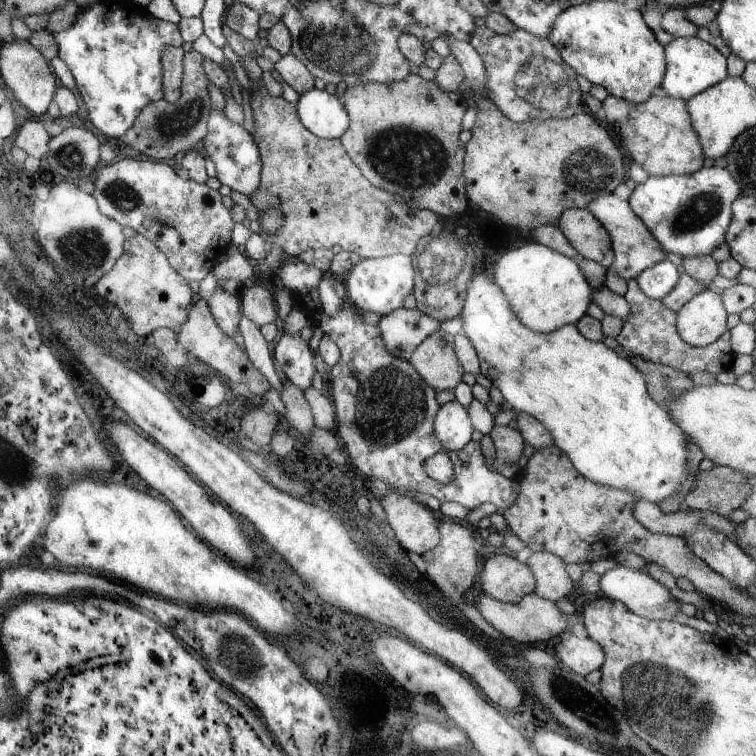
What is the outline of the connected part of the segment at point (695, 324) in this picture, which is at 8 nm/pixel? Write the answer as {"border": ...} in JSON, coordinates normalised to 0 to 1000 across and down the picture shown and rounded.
{"border":[[[935,382],[918,392],[894,413],[896,435],[907,455],[934,459],[964,439],[960,423],[964,418],[958,407],[952,385]]]}

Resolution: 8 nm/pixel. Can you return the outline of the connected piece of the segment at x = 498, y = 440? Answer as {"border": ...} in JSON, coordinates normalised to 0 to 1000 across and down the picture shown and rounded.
{"border":[[[655,560],[647,577],[651,579],[659,612],[677,614],[688,608],[694,582],[685,569]]]}

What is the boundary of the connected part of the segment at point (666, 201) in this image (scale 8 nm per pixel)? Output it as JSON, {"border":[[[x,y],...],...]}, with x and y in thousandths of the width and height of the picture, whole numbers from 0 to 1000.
{"border":[[[930,221],[915,230],[857,233],[852,242],[839,249],[831,267],[881,333],[896,336],[901,341],[923,341],[942,336],[942,331],[958,320],[958,310],[963,310],[970,292],[968,274],[980,258],[981,243],[963,224]]]}

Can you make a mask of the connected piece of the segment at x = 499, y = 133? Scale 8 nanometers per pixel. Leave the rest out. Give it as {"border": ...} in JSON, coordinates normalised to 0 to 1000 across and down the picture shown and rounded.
{"border":[[[630,128],[630,135],[632,153],[623,171],[624,183],[616,188],[616,254],[620,254],[623,270],[661,288],[700,317],[706,302],[722,296],[737,299],[743,280],[759,275],[775,276],[783,265],[796,257],[807,257],[828,238],[825,206],[817,190],[780,151],[759,148],[749,156],[730,153],[724,159],[701,157],[681,163],[647,131]]]}

